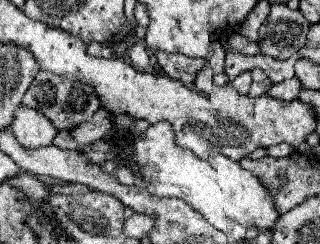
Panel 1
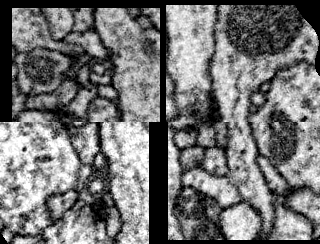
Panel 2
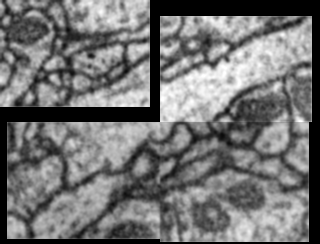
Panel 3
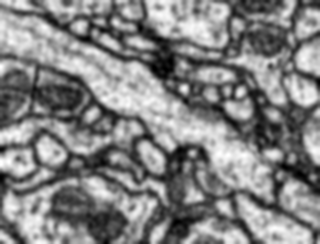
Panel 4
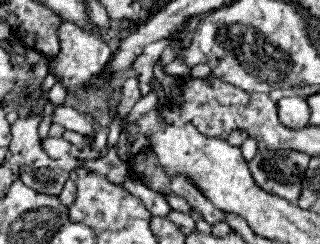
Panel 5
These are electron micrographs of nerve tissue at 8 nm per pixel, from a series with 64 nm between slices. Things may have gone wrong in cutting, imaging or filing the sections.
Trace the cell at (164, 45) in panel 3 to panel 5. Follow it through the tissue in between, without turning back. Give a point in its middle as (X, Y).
(185, 221)

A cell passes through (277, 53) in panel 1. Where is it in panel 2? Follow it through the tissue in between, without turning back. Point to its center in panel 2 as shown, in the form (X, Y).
(42, 69)

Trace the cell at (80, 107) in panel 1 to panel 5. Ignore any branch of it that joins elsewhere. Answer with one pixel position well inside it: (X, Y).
(281, 172)

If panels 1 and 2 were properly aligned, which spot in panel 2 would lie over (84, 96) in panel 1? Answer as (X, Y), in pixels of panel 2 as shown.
(181, 202)

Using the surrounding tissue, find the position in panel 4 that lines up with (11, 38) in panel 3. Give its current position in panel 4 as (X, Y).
(284, 49)

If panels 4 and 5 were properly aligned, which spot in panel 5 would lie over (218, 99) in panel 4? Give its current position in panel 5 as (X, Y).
(78, 131)

